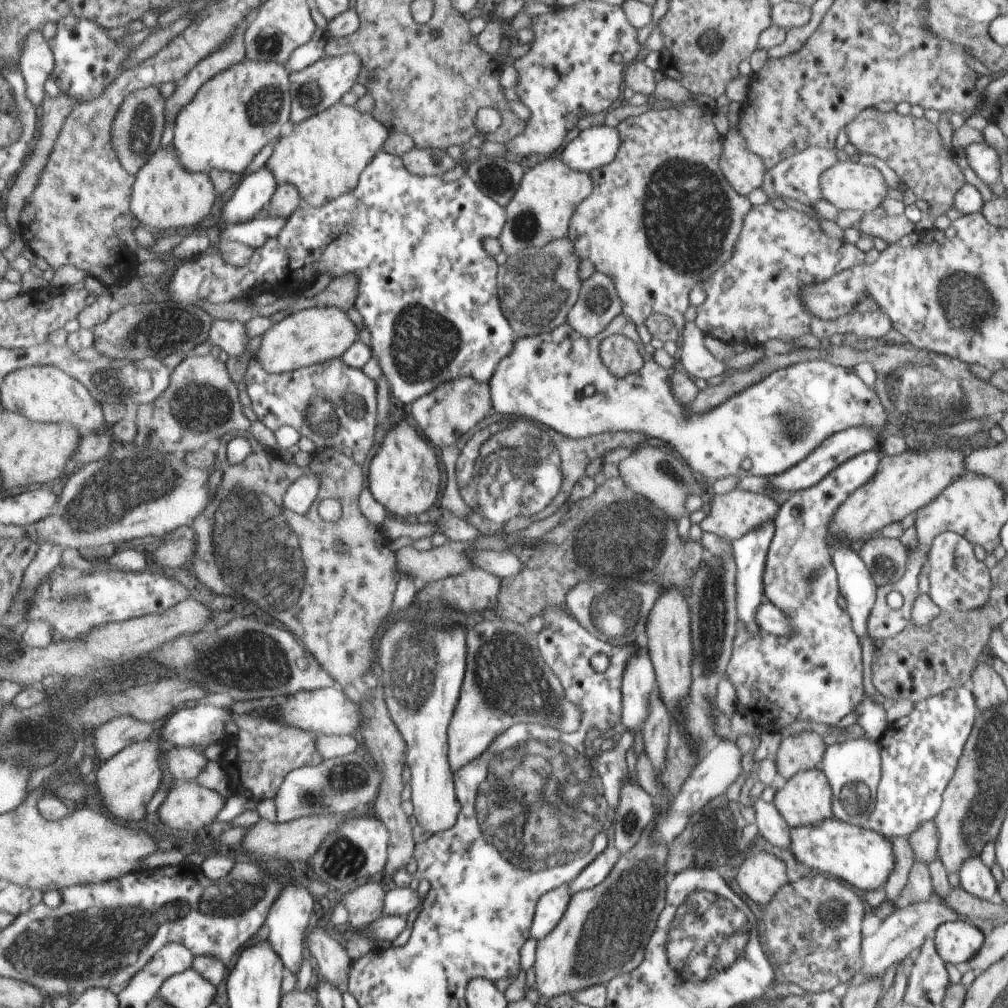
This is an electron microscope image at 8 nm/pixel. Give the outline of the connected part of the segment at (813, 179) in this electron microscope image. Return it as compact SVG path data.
M814 145L775 164L765 176L765 183L762 188L768 196L768 200L772 202L772 200L778 197L792 198L811 207L822 200L823 173L840 162L836 157L836 149L822 148L821 146Z

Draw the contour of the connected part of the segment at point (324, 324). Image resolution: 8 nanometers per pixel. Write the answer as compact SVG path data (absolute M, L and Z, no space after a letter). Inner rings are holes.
M316 305L289 315L268 330L256 357L274 374L342 359L346 351L359 340L358 331L361 327L358 321L348 317L348 313L340 307Z

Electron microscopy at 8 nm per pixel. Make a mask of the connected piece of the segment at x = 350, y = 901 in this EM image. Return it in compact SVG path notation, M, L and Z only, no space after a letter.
M374 882L361 884L344 894L343 902L348 910L349 922L357 931L363 931L382 916L385 892L380 884Z

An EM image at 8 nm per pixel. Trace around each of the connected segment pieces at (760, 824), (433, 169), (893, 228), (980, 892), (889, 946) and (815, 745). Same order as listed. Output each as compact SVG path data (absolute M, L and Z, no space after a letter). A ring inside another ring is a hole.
M758 799L753 806L756 818L756 831L768 840L772 846L778 848L789 848L792 840L792 828L782 816L782 813L777 809L777 806L771 801L766 802L763 799Z
M433 148L410 149L403 157L405 167L413 174L421 177L441 177L448 174L456 166L456 162L446 154L445 150Z
M865 213L858 230L861 234L864 232L874 237L879 236L888 243L899 241L904 235L916 231L915 223L910 221L904 213L898 217Z
M970 855L959 868L960 884L966 892L980 900L1002 903L999 885L996 883L990 867L982 862L982 856Z
M932 898L926 901L920 901L904 907L896 908L885 920L882 921L877 932L864 940L862 947L865 956L862 974L864 978L872 975L878 975L880 978L885 970L895 961L901 961L903 958L915 955L922 943L930 934L934 934L937 928L945 922L957 921L963 918L952 907L949 907L944 900Z
M814 731L796 732L783 738L773 756L778 773L788 780L800 771L819 768L826 749L823 737Z

